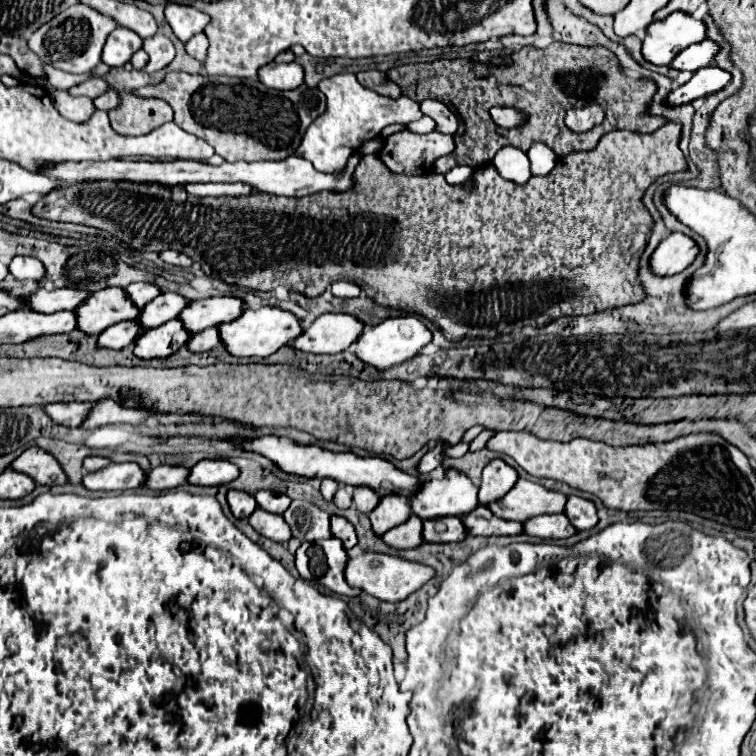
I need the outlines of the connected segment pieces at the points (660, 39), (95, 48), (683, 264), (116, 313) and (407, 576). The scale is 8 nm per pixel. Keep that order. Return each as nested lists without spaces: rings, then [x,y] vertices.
[[[674,11],[666,19],[646,27],[642,55],[654,65],[670,65],[686,47],[706,39],[706,23],[684,11]]]
[[[78,3],[74,7],[68,7],[66,11],[58,13],[54,19],[44,23],[40,29],[36,29],[30,39],[28,47],[48,65],[68,71],[68,73],[88,73],[100,63],[102,47],[106,43],[106,37],[110,31],[114,31],[118,23],[112,17],[106,17],[92,9],[90,5]]]
[[[670,233],[652,253],[650,265],[652,271],[658,275],[674,275],[684,271],[688,265],[692,265],[698,253],[700,249],[696,247],[696,243],[692,243],[688,235]]]
[[[108,287],[102,291],[96,291],[76,309],[78,317],[78,329],[84,329],[84,333],[98,335],[106,327],[140,317],[142,309],[132,303],[132,299],[126,295],[120,287]]]
[[[362,553],[354,559],[348,561],[346,565],[346,581],[352,587],[362,589],[368,595],[374,595],[382,601],[400,601],[408,595],[412,595],[414,591],[418,591],[424,583],[428,583],[436,573],[432,567],[428,565],[420,565],[420,563],[412,563],[412,561],[404,561],[392,555],[382,555],[382,553]]]

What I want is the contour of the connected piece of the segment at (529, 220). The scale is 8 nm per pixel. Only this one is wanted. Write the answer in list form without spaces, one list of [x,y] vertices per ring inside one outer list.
[[[666,123],[664,127],[656,129],[654,133],[634,133],[634,131],[610,131],[606,133],[600,143],[592,151],[580,151],[570,153],[558,159],[556,167],[544,175],[544,177],[530,177],[528,183],[518,185],[512,181],[506,181],[496,171],[494,163],[488,163],[484,167],[476,169],[476,181],[472,185],[450,185],[446,183],[444,175],[438,173],[426,173],[426,175],[398,175],[392,173],[378,155],[364,155],[354,171],[356,185],[350,191],[344,193],[312,193],[306,197],[276,197],[268,193],[252,193],[248,197],[194,197],[184,193],[182,189],[162,189],[156,183],[130,183],[130,181],[84,181],[84,183],[72,183],[68,187],[62,187],[58,191],[48,193],[44,203],[34,205],[34,213],[44,219],[52,221],[72,221],[90,225],[96,229],[104,229],[112,235],[116,235],[120,241],[128,243],[130,247],[138,251],[166,251],[166,249],[178,249],[192,257],[192,261],[198,261],[202,265],[202,271],[208,277],[220,279],[230,285],[242,285],[258,291],[274,291],[278,285],[286,287],[288,291],[302,293],[306,297],[318,297],[324,293],[334,281],[350,281],[362,287],[378,305],[402,309],[406,313],[420,313],[422,317],[436,323],[442,331],[442,335],[450,341],[460,341],[464,337],[498,337],[502,333],[516,333],[526,325],[532,327],[544,327],[550,321],[562,317],[562,315],[588,315],[596,313],[600,309],[612,309],[628,303],[638,303],[646,297],[646,291],[642,283],[638,283],[638,261],[644,253],[644,247],[648,245],[654,219],[646,205],[642,203],[642,197],[646,189],[662,175],[676,173],[676,171],[688,171],[688,163],[684,159],[684,153],[680,151],[682,125],[680,123]]]

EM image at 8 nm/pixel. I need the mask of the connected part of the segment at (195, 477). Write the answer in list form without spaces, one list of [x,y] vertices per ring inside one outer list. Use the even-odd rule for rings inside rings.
[[[202,459],[192,467],[188,483],[218,487],[234,481],[238,475],[240,475],[240,469],[226,459]]]

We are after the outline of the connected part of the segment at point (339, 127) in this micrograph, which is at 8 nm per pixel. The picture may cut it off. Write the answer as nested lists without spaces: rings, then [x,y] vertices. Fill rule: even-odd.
[[[352,73],[328,77],[318,83],[318,89],[326,95],[328,109],[310,123],[300,147],[296,149],[296,155],[310,161],[322,173],[334,173],[344,169],[348,157],[356,149],[360,149],[364,141],[378,137],[386,125],[392,125],[392,123],[404,125],[422,117],[422,111],[416,101],[408,97],[400,97],[400,99],[384,97],[362,87]]]

